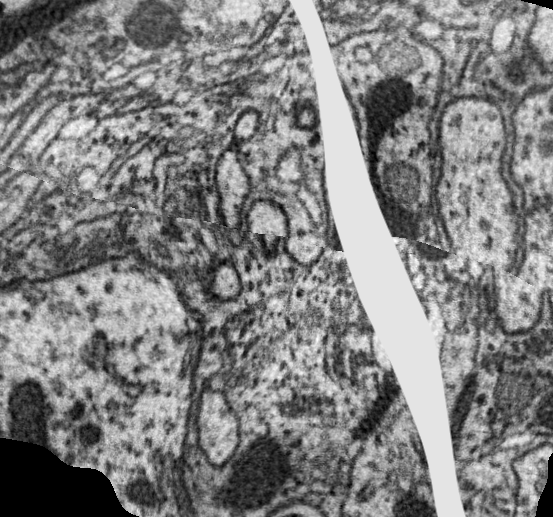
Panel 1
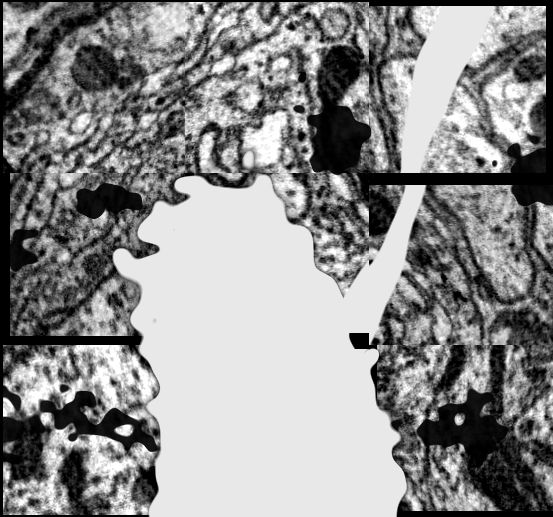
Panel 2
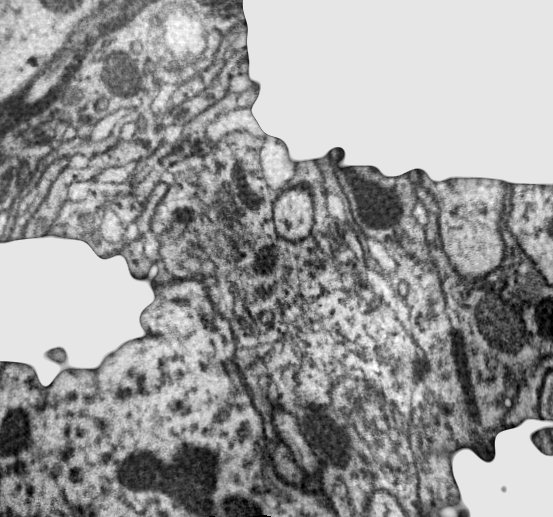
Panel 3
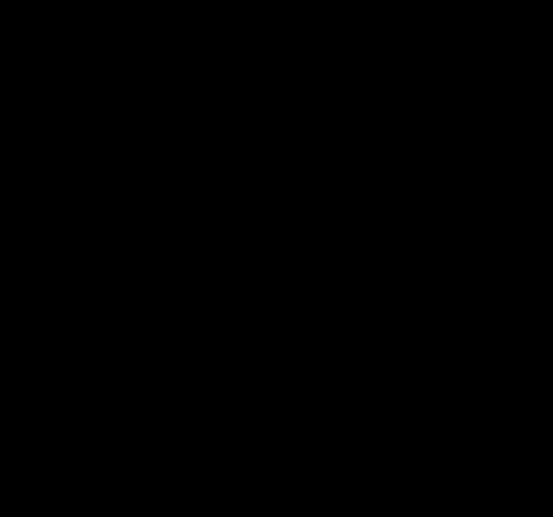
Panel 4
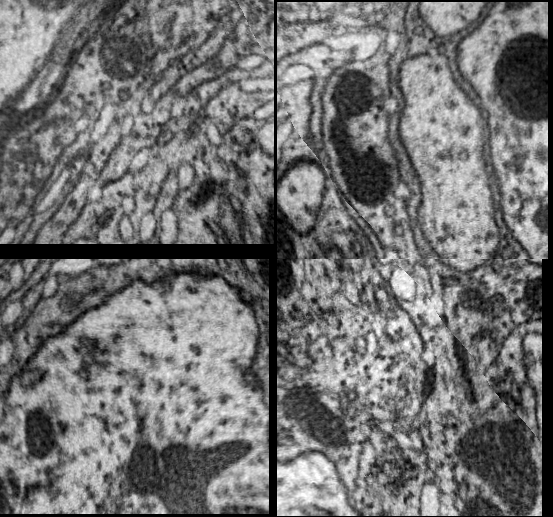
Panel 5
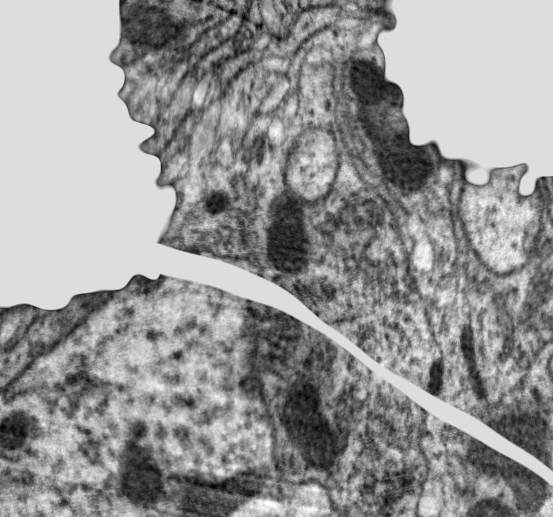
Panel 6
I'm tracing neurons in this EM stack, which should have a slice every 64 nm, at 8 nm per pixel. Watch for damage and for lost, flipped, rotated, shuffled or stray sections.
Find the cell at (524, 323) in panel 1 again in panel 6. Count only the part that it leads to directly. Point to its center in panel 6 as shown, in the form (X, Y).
(503, 211)

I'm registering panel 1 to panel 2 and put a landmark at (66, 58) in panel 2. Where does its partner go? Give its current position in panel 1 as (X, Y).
(125, 2)

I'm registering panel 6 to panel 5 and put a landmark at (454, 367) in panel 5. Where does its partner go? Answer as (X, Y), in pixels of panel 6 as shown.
(461, 362)

